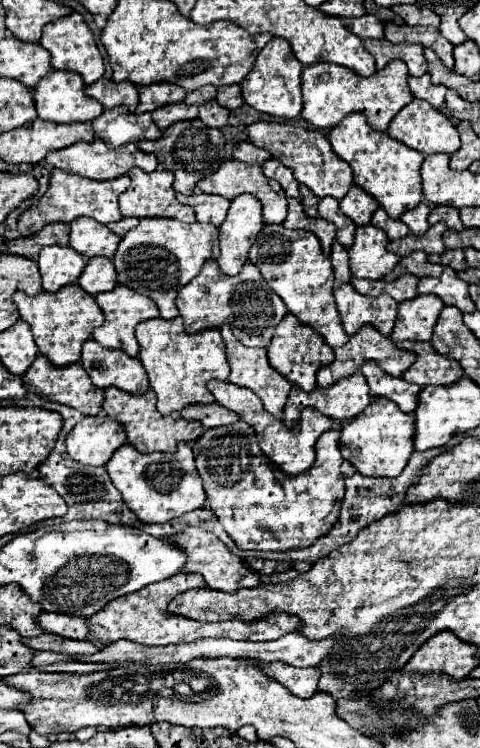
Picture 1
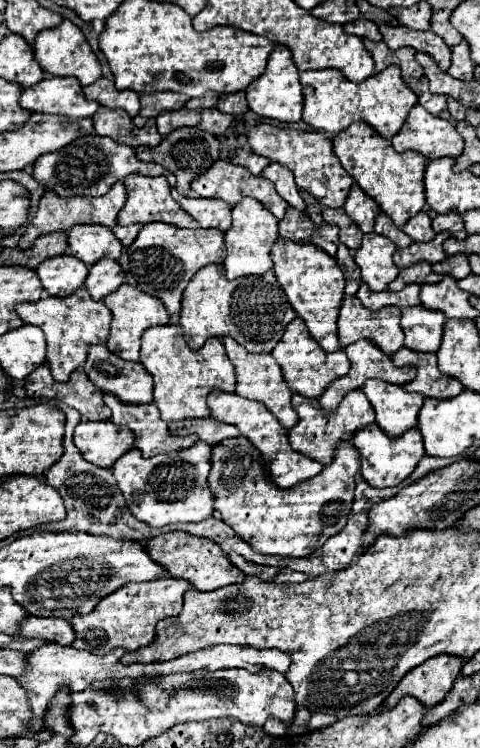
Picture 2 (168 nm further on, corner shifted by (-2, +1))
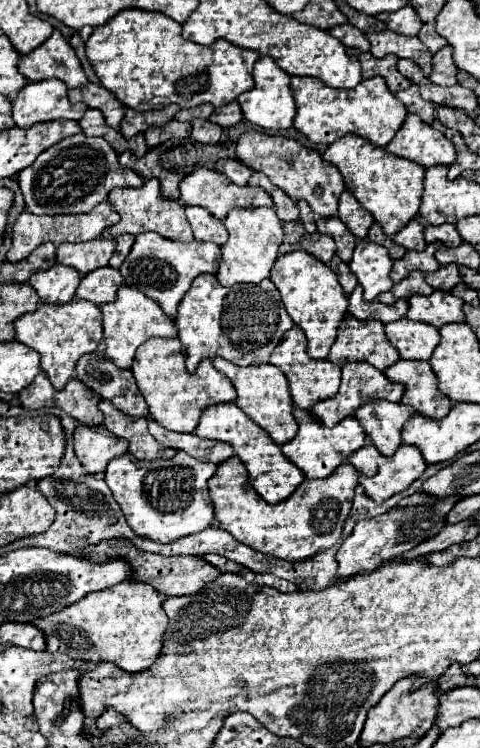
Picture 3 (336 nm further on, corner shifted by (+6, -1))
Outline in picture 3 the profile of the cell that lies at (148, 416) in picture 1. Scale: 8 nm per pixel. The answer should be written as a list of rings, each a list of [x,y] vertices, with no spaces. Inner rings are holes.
[[[101,401],[99,409],[105,415],[105,429],[109,429],[113,435],[129,441],[129,453],[135,455],[141,461],[153,461],[153,459],[171,459],[177,451],[161,447],[147,431],[145,417],[129,417],[117,411],[109,401]]]

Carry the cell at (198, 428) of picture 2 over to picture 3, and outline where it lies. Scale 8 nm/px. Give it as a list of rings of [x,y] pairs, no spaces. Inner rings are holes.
[[[147,417],[149,421],[149,433],[163,445],[163,447],[171,447],[171,449],[181,449],[189,455],[193,455],[195,459],[207,461],[207,463],[223,463],[229,457],[233,457],[233,447],[227,447],[227,443],[221,441],[209,441],[209,439],[199,439],[193,433],[175,433],[169,431],[165,427],[161,427],[159,423],[153,421],[153,417]]]

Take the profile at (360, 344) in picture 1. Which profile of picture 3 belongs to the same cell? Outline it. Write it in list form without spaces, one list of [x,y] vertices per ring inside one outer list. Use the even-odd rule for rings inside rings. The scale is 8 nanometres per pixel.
[[[345,363],[337,395],[331,397],[331,399],[325,399],[321,403],[315,403],[313,409],[311,409],[311,413],[325,427],[335,427],[341,419],[353,417],[355,411],[357,411],[357,407],[361,407],[361,403],[367,403],[369,399],[385,399],[385,401],[391,401],[391,403],[399,403],[401,397],[403,397],[403,391],[405,391],[403,385],[389,381],[379,369],[375,369],[369,363]]]

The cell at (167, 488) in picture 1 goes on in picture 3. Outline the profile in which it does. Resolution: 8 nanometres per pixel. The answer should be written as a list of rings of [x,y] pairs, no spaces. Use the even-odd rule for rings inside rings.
[[[177,451],[173,459],[159,461],[139,461],[125,453],[109,461],[105,481],[113,491],[113,497],[119,503],[129,527],[137,535],[159,543],[173,543],[185,535],[203,531],[213,523],[215,515],[207,481],[215,469],[217,467],[213,467],[213,463],[197,461],[185,451]]]

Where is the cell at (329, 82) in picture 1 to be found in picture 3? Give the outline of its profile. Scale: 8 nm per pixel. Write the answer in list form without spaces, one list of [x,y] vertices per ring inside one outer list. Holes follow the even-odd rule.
[[[291,77],[291,91],[297,105],[293,127],[319,145],[331,145],[339,137],[355,133],[377,147],[385,147],[407,117],[407,109],[387,89],[383,77],[361,81],[355,89],[331,89],[313,77]]]

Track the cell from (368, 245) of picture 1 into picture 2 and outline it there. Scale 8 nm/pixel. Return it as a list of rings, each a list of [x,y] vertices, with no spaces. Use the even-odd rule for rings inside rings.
[[[365,233],[363,243],[357,251],[355,263],[361,269],[363,283],[369,285],[371,291],[383,291],[397,277],[399,269],[393,265],[395,245],[387,237],[379,233]]]

